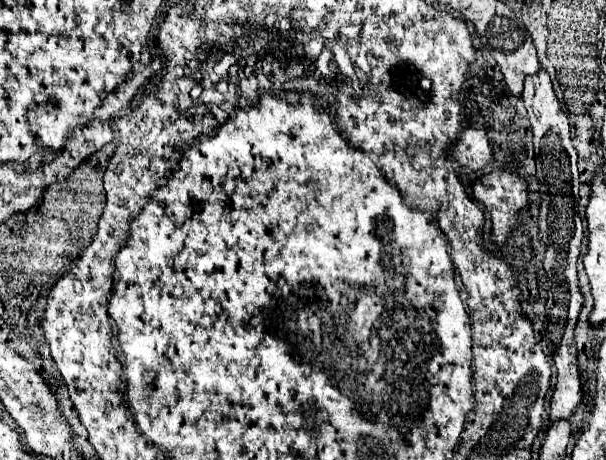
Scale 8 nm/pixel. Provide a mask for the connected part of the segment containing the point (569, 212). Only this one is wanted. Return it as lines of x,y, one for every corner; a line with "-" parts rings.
540,70
534,76
528,76
524,82
522,100
528,110
532,134
534,134
534,158
536,158
536,178
540,184
540,214
538,214
538,238
544,248
542,268
548,276
548,296
546,296
546,320
544,320
544,336
550,348
550,354
558,368
558,382
552,394
552,412
554,418
570,418
576,406
582,400
580,388
580,372
576,362
576,342
574,342
574,326
578,322
580,308
584,304
584,296
578,288
578,272
576,262
580,256
580,244
584,236
582,218
578,214
578,188
580,188
580,172
578,172
578,154
572,146
570,124
566,114
560,108
560,102
554,94
548,72

